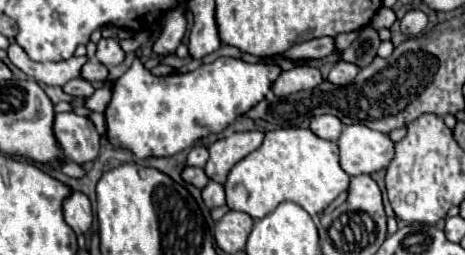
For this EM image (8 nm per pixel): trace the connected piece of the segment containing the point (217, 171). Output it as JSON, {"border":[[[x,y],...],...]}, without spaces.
{"border":[[[236,132],[228,138],[214,142],[208,148],[210,160],[204,172],[208,174],[210,180],[224,184],[232,166],[242,158],[246,158],[250,152],[254,152],[262,144],[262,140],[264,140],[262,132]]]}

